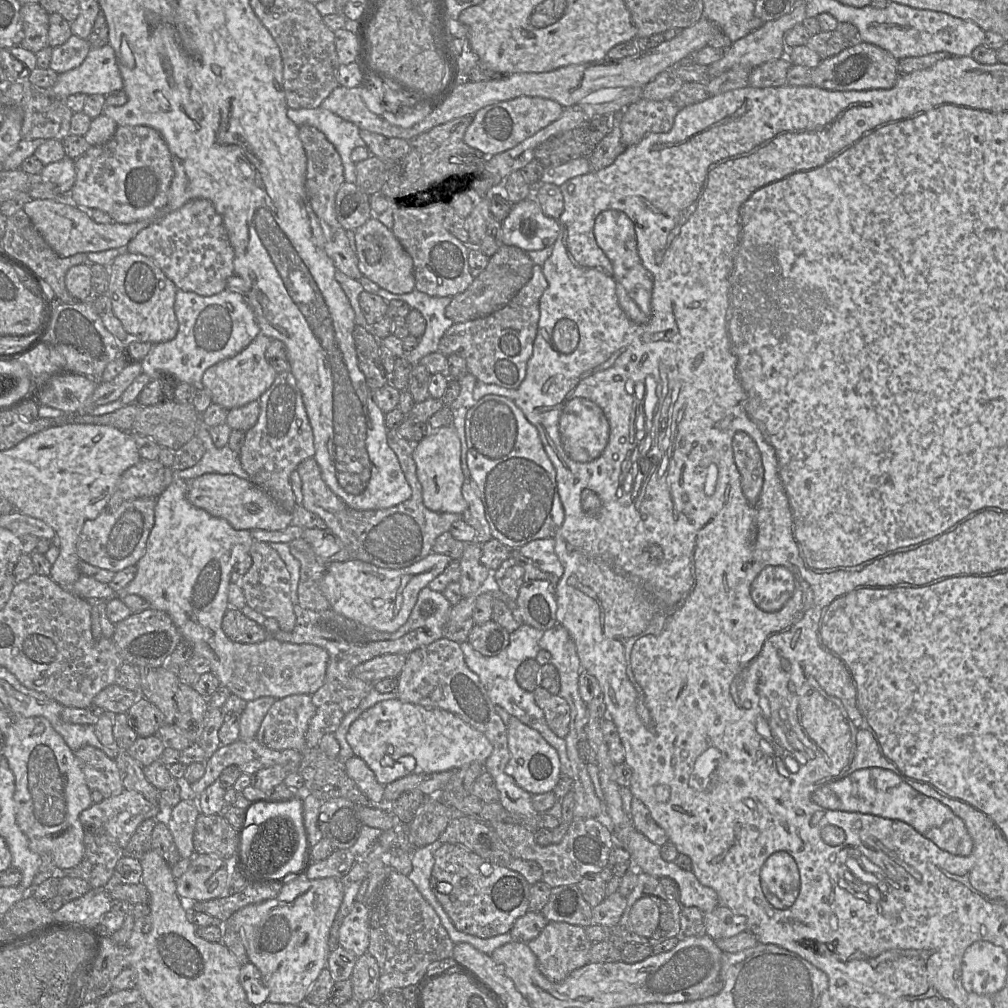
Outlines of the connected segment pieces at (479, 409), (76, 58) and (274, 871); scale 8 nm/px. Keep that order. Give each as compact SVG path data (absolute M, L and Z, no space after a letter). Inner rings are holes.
M493 394L484 396L467 412L465 435L467 465L483 503L492 538L511 549L518 549L537 539L555 537L565 518L557 490L556 470L545 452L538 430L523 412L506 397Z
M72 34L64 44L53 48L49 68L58 75L77 68L85 60L90 49L87 39Z
M296 796L286 802L258 802L250 804L246 810L243 828L242 855L246 862L245 882L260 885L266 882L282 880L287 874L307 870L311 849L305 827L302 797ZM291 826L299 834L299 847L294 857L284 855L284 847L290 844Z

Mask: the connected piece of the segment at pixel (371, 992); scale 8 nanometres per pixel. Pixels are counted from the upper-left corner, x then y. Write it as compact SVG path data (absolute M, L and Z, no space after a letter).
M368 952L358 957L350 978L353 999L364 1002L378 998L379 967Z

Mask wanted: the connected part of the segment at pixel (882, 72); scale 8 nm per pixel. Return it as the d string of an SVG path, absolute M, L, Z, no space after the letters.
M862 41L822 60L812 69L812 85L830 91L888 90L896 85L900 76L899 59L879 46Z

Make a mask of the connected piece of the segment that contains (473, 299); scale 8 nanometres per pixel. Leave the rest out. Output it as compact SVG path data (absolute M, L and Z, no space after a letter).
M500 245L489 257L488 265L472 284L453 297L445 314L454 323L463 323L485 317L505 306L532 277L534 262L523 249L513 245Z

